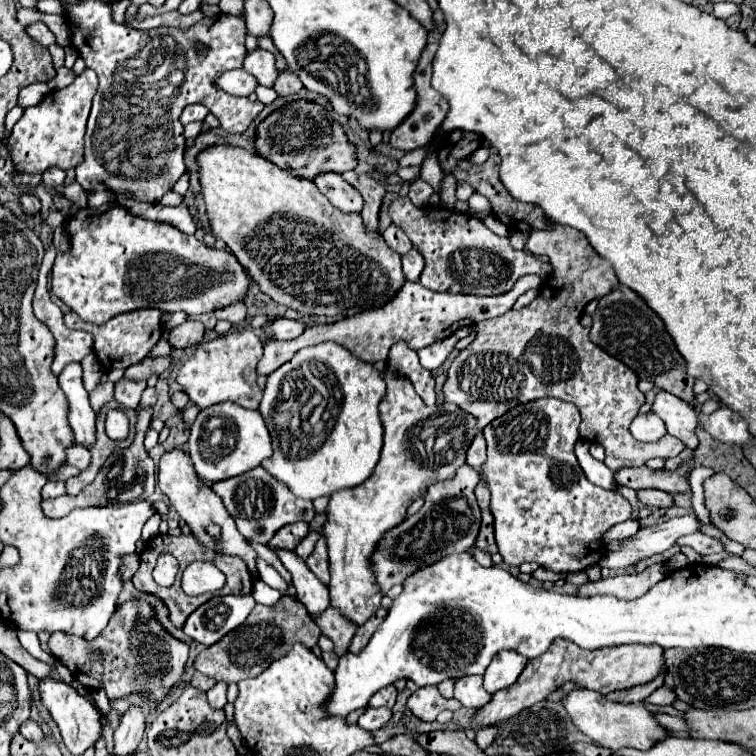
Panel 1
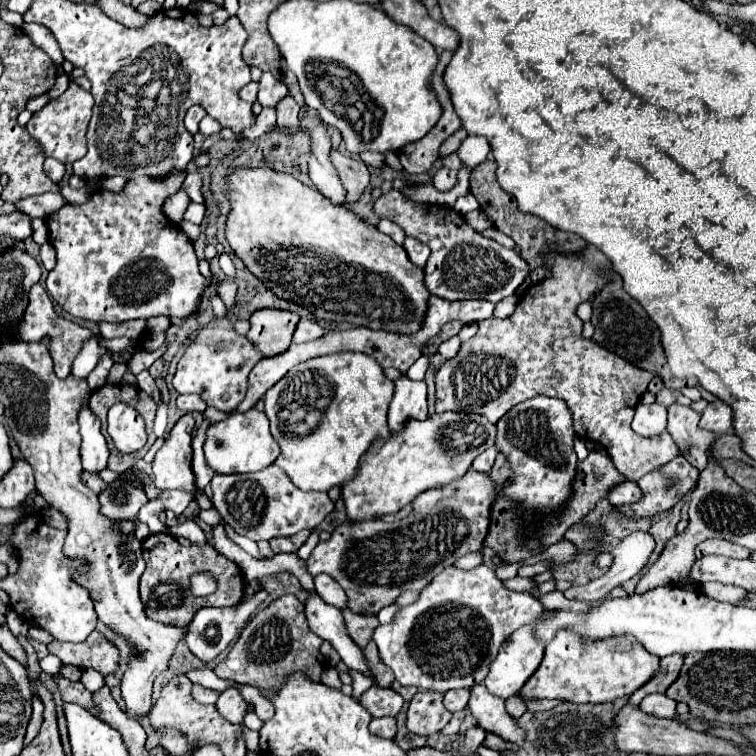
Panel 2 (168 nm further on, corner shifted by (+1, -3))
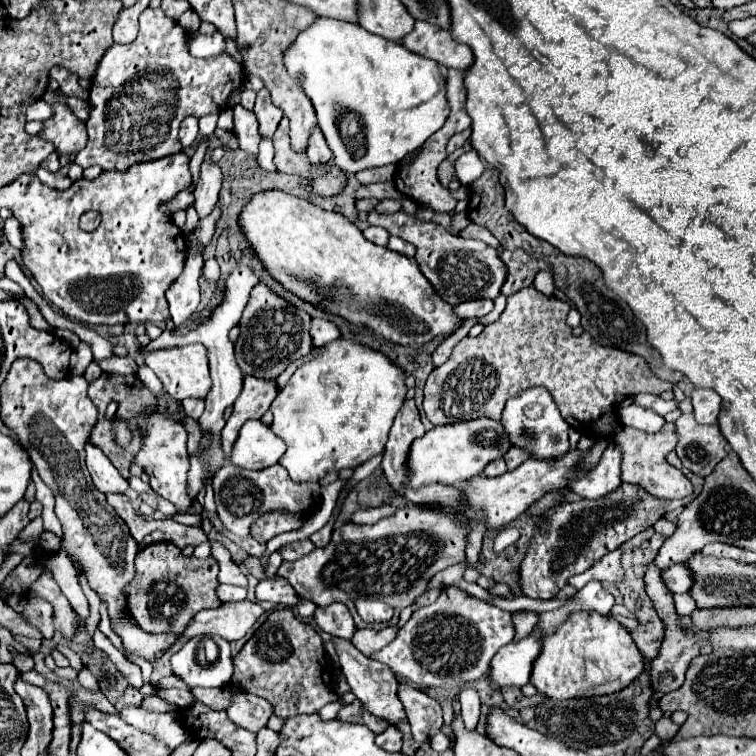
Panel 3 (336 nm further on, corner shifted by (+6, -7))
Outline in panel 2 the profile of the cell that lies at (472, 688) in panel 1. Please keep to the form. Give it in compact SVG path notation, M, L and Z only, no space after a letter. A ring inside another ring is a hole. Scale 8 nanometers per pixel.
M479 684L473 686L471 690L471 698L469 698L469 708L471 714L475 716L477 724L487 730L493 732L497 736L501 736L507 742L513 742L517 746L523 746L525 742L525 730L517 726L515 718L511 718L505 710L505 700L499 696L489 694L489 690Z

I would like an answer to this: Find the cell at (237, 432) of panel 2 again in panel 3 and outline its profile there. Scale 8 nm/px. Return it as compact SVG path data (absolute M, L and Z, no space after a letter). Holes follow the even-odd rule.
M250 420L242 426L230 462L248 470L262 470L278 464L286 444L260 420Z

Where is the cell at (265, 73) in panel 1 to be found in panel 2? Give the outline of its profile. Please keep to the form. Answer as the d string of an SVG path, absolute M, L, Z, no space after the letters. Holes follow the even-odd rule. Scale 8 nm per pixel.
M263 74L261 82L259 82L259 104L263 108L275 108L283 98L287 96L287 86L275 82L275 78L271 78L271 74Z

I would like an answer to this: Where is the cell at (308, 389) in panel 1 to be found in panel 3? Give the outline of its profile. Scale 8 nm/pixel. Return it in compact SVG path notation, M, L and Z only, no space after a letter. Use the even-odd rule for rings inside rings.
M338 338L324 346L324 352L312 362L302 364L288 384L280 390L270 410L274 414L272 432L280 436L288 450L280 458L280 464L288 470L294 482L320 482L328 472L340 472L344 468L358 468L366 460L378 456L384 450L390 426L402 400L406 398L404 372L392 364L392 360L360 342Z

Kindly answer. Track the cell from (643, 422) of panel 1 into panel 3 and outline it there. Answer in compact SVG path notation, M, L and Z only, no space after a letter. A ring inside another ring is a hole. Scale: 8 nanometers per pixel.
M626 406L618 412L618 418L624 426L632 426L636 430L642 430L646 434L654 434L658 432L662 426L664 426L664 418L660 414L656 414L654 410L648 410L648 408L640 408L640 406Z

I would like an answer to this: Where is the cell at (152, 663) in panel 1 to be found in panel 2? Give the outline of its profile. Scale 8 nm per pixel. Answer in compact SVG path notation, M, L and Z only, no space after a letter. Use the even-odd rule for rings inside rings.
M97 630L91 632L91 636L81 644L53 640L49 644L49 652L59 656L63 664L75 664L79 668L93 668L101 672L103 676L109 676L119 668L117 648L107 638L103 638L103 634L99 634Z

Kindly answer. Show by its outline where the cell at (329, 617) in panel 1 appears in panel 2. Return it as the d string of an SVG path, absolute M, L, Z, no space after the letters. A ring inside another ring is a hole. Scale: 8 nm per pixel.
M347 608L347 610L343 610L343 618L345 618L347 630L351 632L351 638L355 640L355 644L361 646L361 648L365 648L365 646L371 642L375 628L379 626L377 616L353 614L353 612Z

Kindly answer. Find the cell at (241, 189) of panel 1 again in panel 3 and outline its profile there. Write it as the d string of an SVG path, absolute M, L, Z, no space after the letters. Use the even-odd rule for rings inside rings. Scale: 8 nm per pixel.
M266 190L252 196L252 200L240 212L238 226L258 256L266 272L282 284L286 290L302 298L304 302L348 320L354 326L368 326L374 334L400 346L420 346L440 334L450 334L460 326L460 320L452 314L452 306L434 294L430 282L418 270L414 258L406 258L386 246L372 244L364 238L362 230L340 212L328 212L312 202L294 198L282 190Z

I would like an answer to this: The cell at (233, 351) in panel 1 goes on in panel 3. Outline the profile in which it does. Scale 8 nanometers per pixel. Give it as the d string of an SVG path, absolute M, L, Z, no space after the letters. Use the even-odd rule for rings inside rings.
M190 344L184 348L166 348L166 350L156 350L146 354L146 366L156 368L156 376L162 380L166 392L174 400L184 400L184 398L206 398L210 392L212 380L208 374L208 358L206 358L206 346L202 344Z

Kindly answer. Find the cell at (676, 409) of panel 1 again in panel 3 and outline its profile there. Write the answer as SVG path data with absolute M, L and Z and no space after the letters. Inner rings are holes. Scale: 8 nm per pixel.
M682 414L676 422L678 446L676 454L684 468L698 476L708 476L714 466L726 456L726 442L716 424L702 426L696 424L692 414Z

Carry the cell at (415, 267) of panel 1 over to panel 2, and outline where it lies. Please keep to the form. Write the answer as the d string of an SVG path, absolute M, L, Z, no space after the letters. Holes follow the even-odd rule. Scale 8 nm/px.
M407 236L405 242L403 242L403 248L407 250L409 260L411 260L413 264L425 266L425 262L427 262L427 258L429 258L429 248L427 248L427 244L423 244L423 242Z

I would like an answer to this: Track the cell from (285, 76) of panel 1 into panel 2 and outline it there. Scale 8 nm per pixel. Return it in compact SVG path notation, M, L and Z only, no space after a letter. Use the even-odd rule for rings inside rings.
M287 96L277 106L277 126L293 136L297 130L297 114L299 114L299 104L291 96Z

